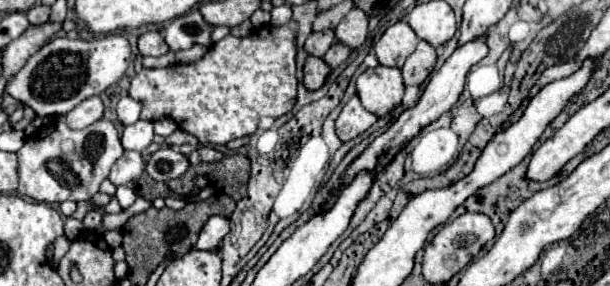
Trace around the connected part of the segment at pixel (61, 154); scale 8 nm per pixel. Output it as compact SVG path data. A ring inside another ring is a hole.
M63 119L35 131L27 137L25 145L17 151L19 157L19 187L21 195L33 197L45 203L63 203L67 199L87 201L97 191L103 179L109 177L111 165L123 155L121 137L115 125L107 119L99 119L87 129L69 129ZM69 143L71 145L65 145Z

